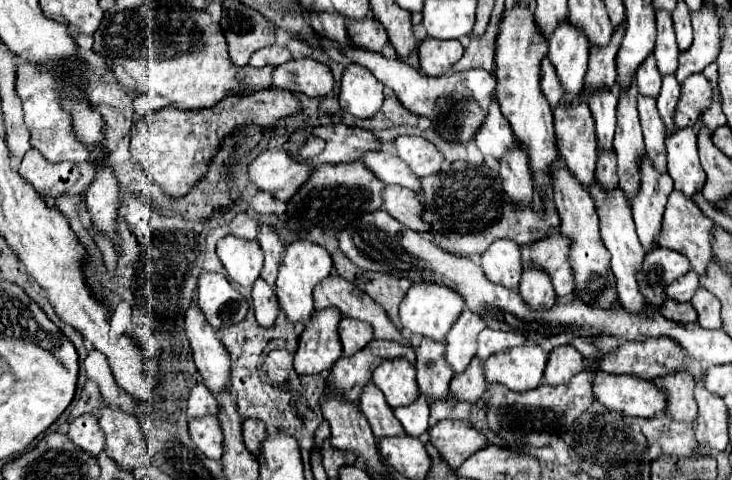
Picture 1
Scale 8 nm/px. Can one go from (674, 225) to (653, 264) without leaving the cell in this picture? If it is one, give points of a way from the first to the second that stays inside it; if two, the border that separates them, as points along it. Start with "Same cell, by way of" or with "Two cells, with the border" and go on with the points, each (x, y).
Two cells, with the border (656, 247), (670, 248), (671, 250), (675, 250), (675, 252), (679, 252), (679, 254), (684, 254), (688, 258), (688, 261), (691, 263), (692, 269)

